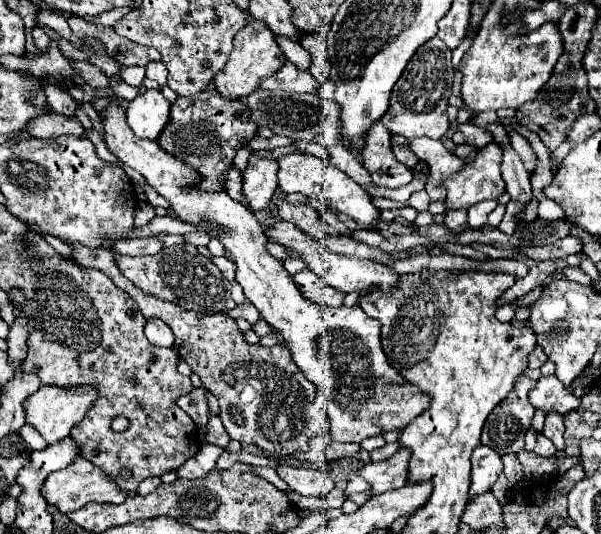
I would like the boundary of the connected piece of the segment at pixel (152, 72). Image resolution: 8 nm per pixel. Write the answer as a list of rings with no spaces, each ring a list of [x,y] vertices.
[[[163,61],[147,65],[147,77],[155,79],[159,85],[165,85],[167,83],[167,67],[163,65]]]

